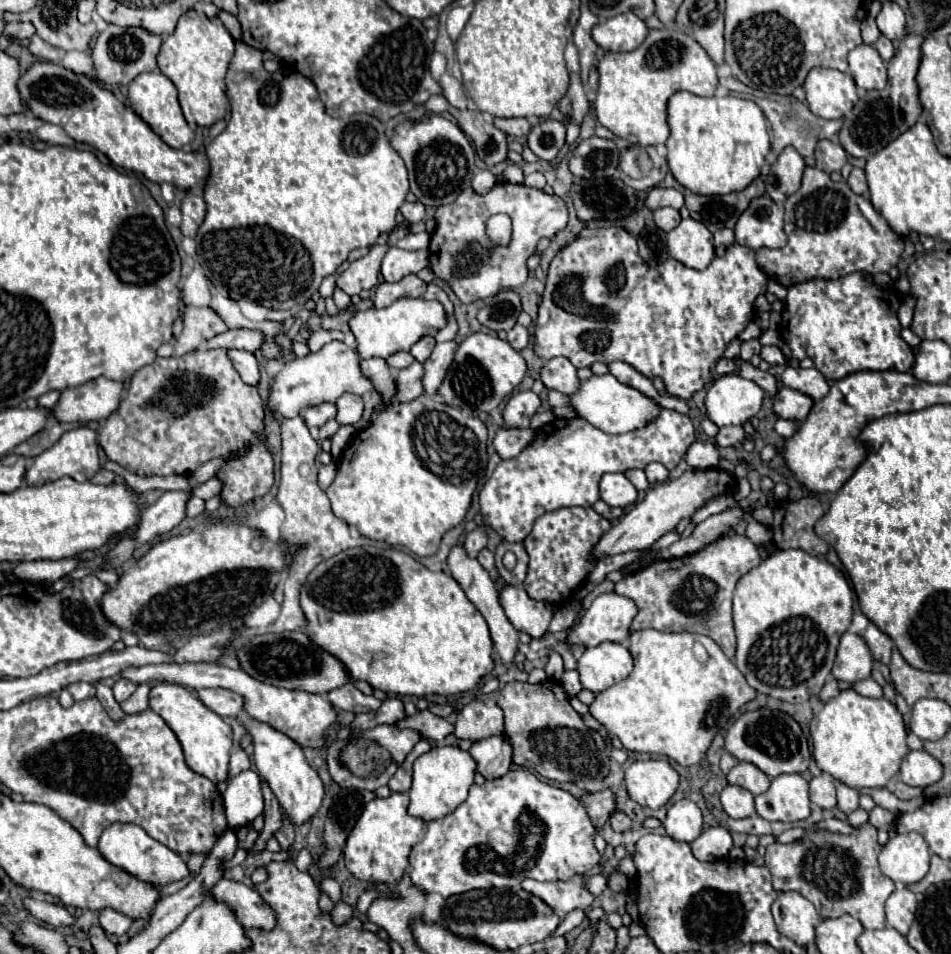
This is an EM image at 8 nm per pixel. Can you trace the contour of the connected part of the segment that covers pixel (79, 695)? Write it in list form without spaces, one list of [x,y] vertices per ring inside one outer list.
[[[87,681],[71,683],[71,685],[69,685],[69,693],[75,697],[75,701],[87,699],[87,697],[95,695],[95,683],[87,683]]]

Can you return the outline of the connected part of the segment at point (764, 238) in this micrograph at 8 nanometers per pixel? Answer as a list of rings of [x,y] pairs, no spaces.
[[[763,195],[751,201],[735,225],[735,241],[753,249],[785,247],[787,235],[783,231],[783,207],[771,197]]]

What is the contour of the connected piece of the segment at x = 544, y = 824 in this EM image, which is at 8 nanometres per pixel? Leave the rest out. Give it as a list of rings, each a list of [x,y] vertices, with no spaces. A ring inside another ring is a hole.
[[[517,769],[483,785],[471,785],[469,797],[455,811],[429,821],[423,839],[411,849],[409,875],[423,891],[441,893],[443,897],[471,889],[517,887],[527,877],[537,881],[567,881],[573,875],[589,873],[601,861],[593,843],[595,833],[595,825],[577,797],[539,781],[527,769]]]

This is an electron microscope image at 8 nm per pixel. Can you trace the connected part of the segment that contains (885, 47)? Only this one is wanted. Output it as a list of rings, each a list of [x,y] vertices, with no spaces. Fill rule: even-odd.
[[[883,35],[875,41],[875,45],[873,45],[873,47],[877,49],[877,53],[881,55],[881,59],[883,59],[883,61],[893,59],[893,55],[895,55],[895,47],[893,47],[893,43],[891,43],[887,37],[883,37]]]

